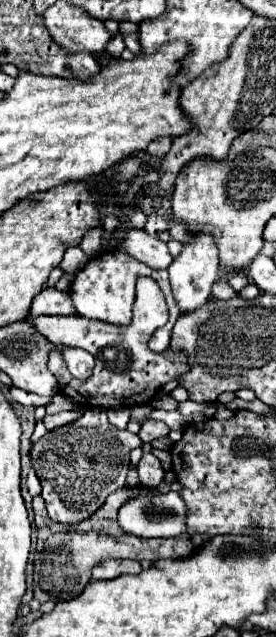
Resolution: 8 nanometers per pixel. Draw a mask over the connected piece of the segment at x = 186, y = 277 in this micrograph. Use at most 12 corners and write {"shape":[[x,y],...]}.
{"shape":[[196,234],[168,266],[182,312],[210,300],[218,280],[212,234]]}

